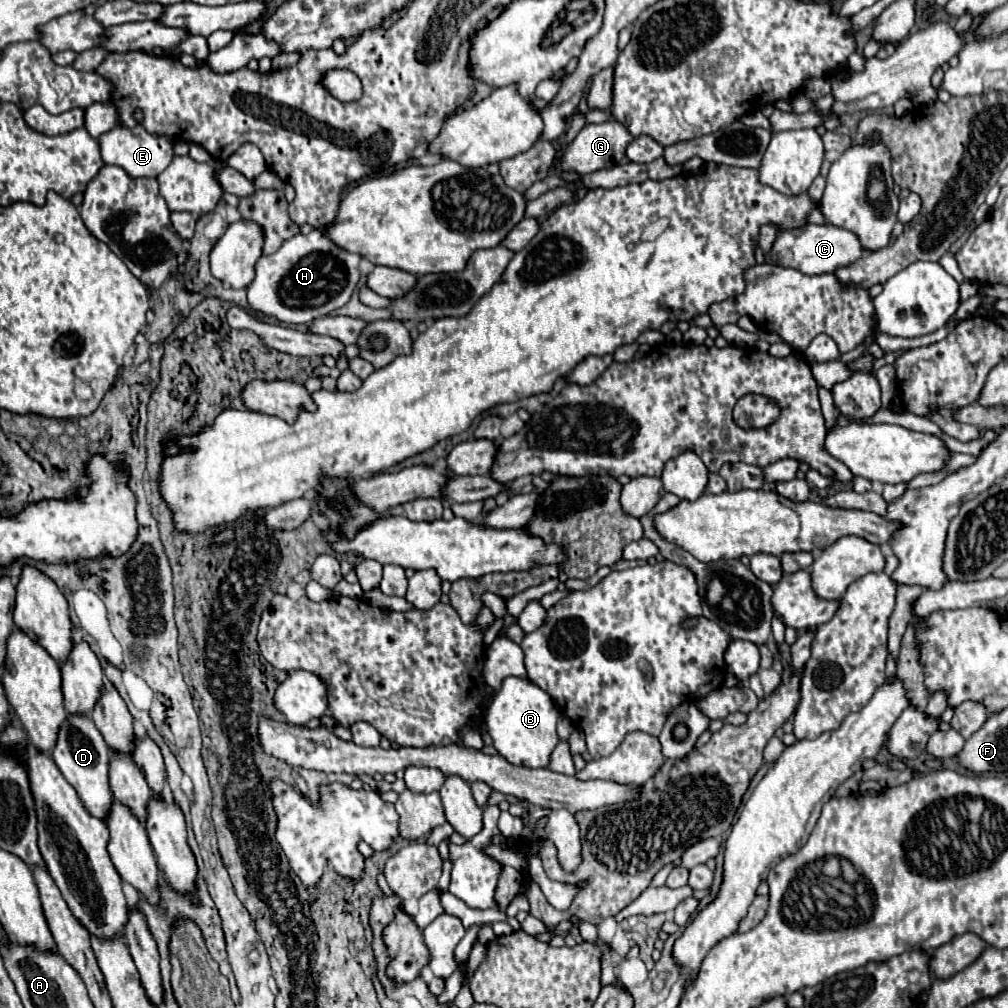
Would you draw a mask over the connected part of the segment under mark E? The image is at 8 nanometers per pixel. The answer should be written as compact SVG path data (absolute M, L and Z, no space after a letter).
M119 125L119 127L111 129L109 133L103 133L97 139L97 143L99 143L103 163L125 169L125 173L133 179L157 177L161 171L165 171L169 167L169 161L173 159L173 141L169 141L169 137L155 137L155 135L147 133L141 125L137 125L133 129L125 129Z

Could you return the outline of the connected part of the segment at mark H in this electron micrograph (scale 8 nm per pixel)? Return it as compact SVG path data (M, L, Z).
M313 229L307 235L299 233L283 241L283 245L275 253L263 255L257 261L255 279L247 287L249 307L263 315L275 317L283 323L309 323L313 321L313 317L323 317L325 313L331 313L349 301L359 281L359 261L361 257L353 253L345 253L343 249L337 249L337 245L333 245L333 241L329 241L321 229Z

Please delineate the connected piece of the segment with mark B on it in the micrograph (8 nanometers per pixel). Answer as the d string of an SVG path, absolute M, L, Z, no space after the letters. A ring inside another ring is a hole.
M507 677L503 679L501 689L495 693L493 703L487 711L487 731L493 737L493 747L513 765L525 767L545 767L549 753L557 745L557 725L559 711L549 693L527 677Z

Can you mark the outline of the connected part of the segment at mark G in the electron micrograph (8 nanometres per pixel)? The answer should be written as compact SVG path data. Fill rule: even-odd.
M609 121L609 123L601 123L601 125L587 123L571 143L555 147L555 161L553 161L555 171L559 175L567 173L567 171L585 175L585 173L595 173L599 169L613 167L613 165L621 163L621 159L625 157L625 149L633 139L635 137L617 121Z

